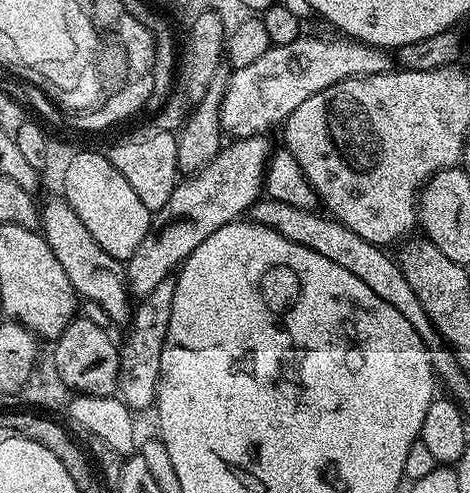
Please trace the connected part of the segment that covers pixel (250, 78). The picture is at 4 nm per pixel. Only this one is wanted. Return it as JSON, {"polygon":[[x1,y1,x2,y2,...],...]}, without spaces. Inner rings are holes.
{"polygon":[[301,34,294,42,285,46,273,45,251,65,235,69,228,78,226,94,223,96,220,111,221,129,231,137,244,139,250,136,265,135,270,128,281,125,288,116,315,93,326,90,327,86,336,85,340,81,352,77,366,77,370,74,384,73,391,69,392,60,385,49,342,36,320,38]]}

